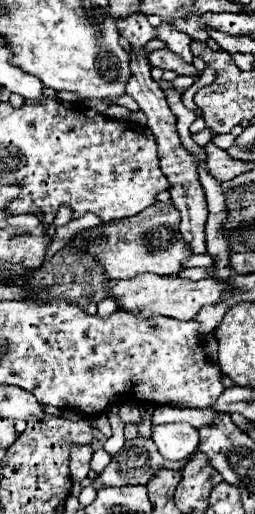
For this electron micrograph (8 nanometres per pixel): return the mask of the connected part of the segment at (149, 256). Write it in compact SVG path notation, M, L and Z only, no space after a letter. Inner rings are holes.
M171 200L157 202L137 216L113 220L99 224L97 228L77 232L67 242L67 246L71 250L89 252L89 256L93 256L103 266L107 278L129 278L143 272L177 276L183 270L181 260L191 256L189 246L183 244L183 236L179 232L179 210Z

